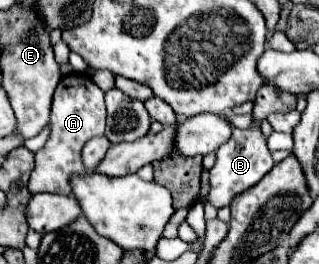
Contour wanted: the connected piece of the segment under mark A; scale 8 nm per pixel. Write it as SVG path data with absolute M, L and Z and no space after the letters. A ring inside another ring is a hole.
M67 74L59 80L51 104L51 120L49 128L51 134L45 146L35 154L35 168L29 180L29 192L53 192L53 194L71 194L69 190L69 176L71 174L85 174L81 162L81 150L87 140L93 136L103 136L105 132L105 102L103 90L91 80L89 74ZM103 124L103 126L101 126ZM97 130L97 134L95 134Z

